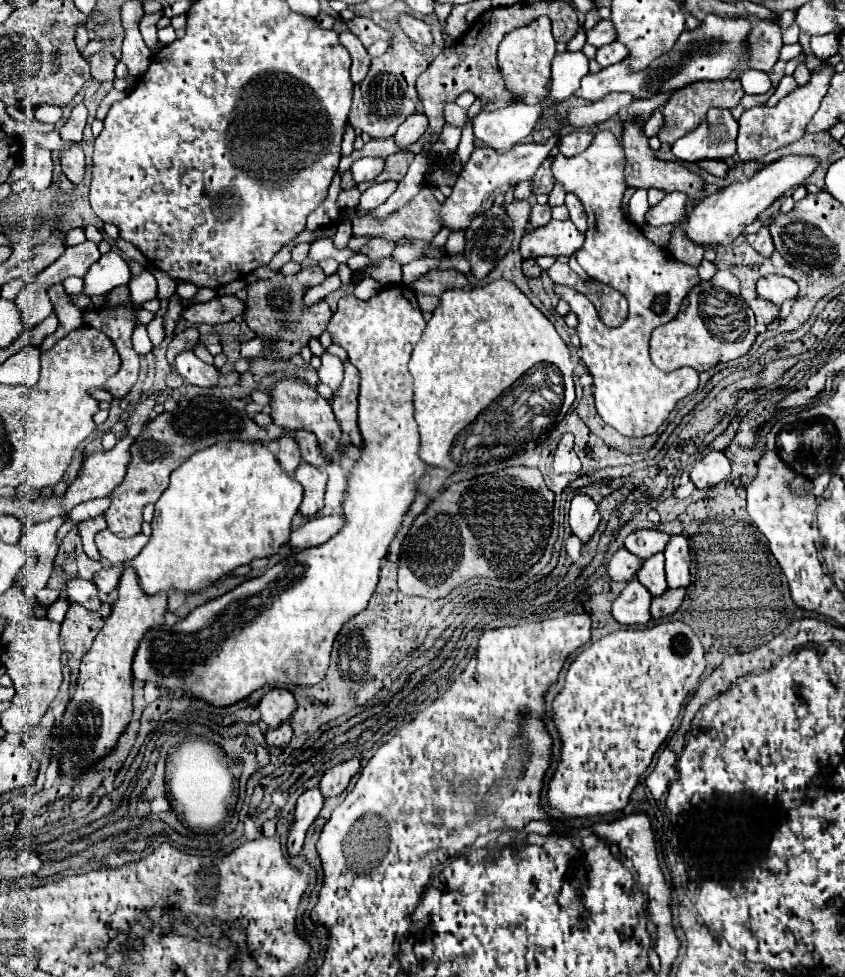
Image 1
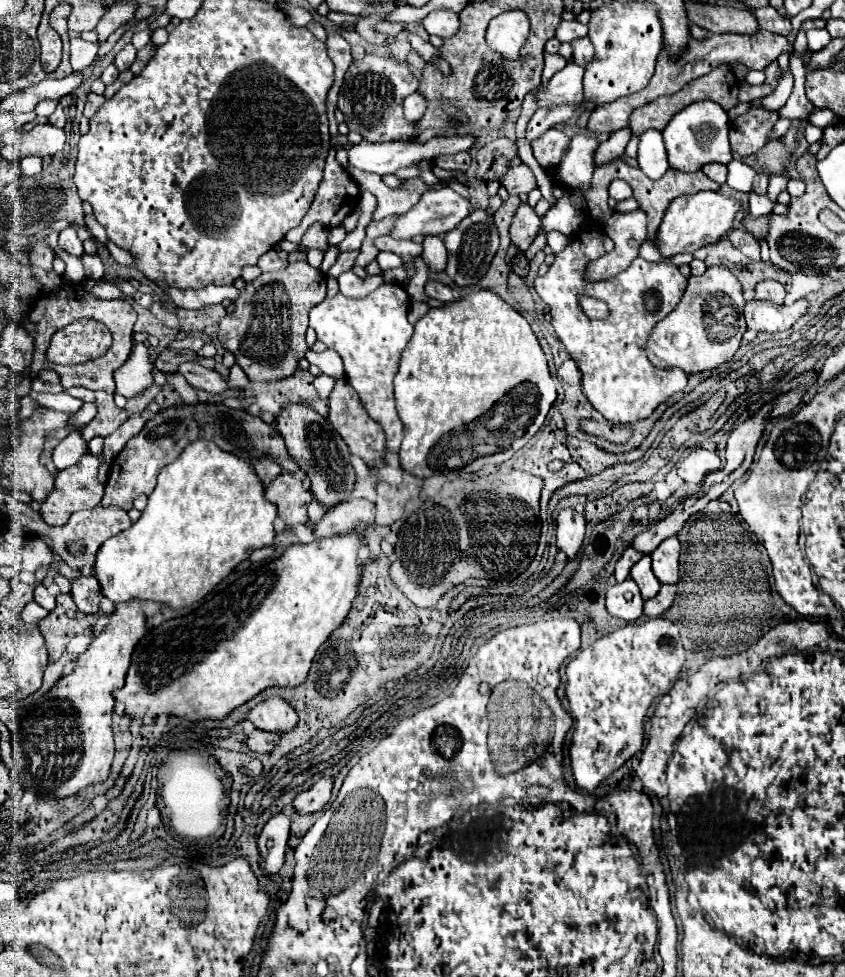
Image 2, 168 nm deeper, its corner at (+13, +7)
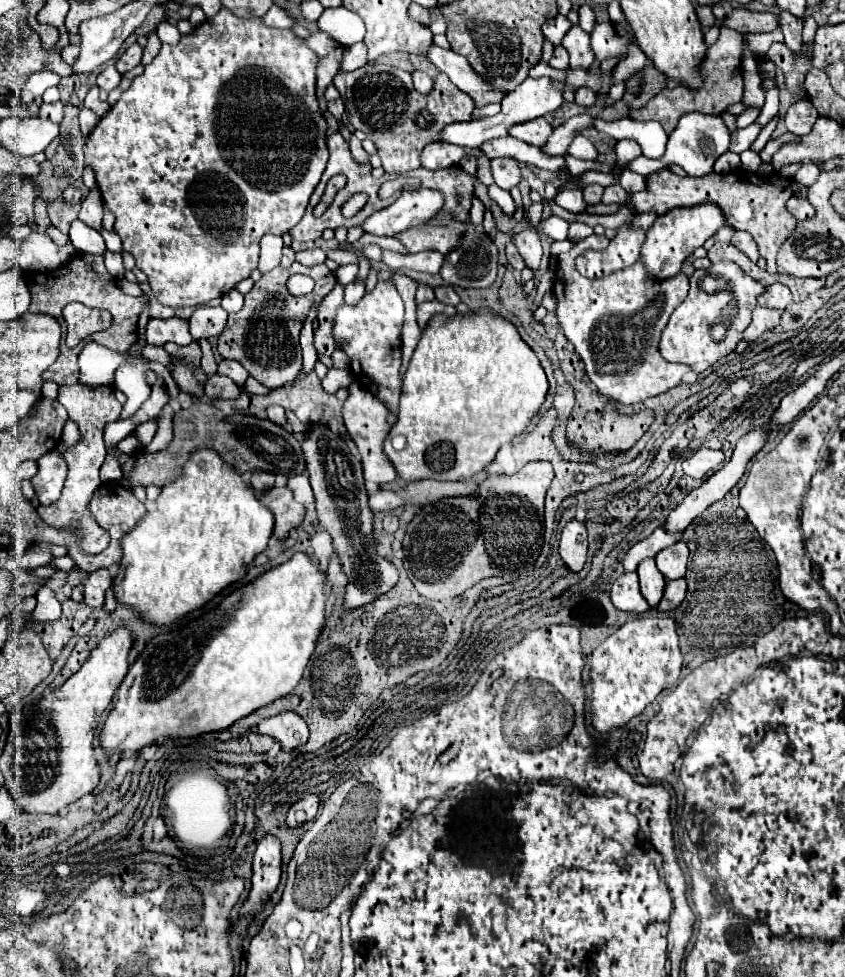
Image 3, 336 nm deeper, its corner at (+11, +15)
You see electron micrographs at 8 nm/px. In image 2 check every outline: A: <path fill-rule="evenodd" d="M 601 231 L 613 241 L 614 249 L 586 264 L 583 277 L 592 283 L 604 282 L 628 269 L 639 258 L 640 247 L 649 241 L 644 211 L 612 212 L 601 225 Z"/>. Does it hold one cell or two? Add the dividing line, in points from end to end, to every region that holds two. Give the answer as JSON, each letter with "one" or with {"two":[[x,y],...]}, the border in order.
{"A":"one"}

